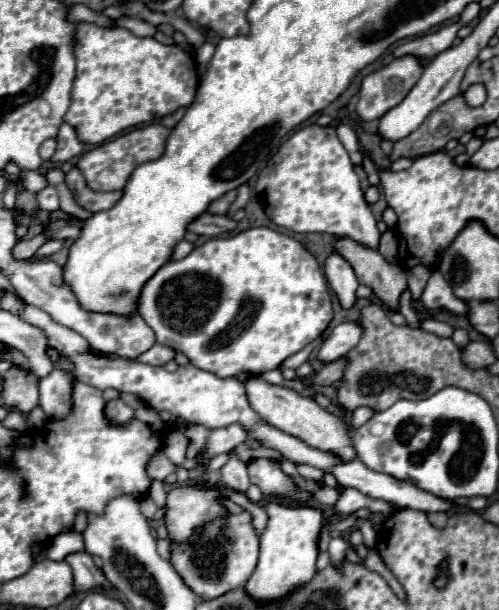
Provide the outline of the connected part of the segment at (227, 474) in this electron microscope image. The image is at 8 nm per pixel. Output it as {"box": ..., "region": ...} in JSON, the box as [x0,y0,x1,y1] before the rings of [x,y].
{"box":[222,456,250,494],"region":[[[232,456],[228,460],[228,464],[222,468],[222,484],[228,486],[228,488],[232,488],[232,490],[236,490],[236,492],[246,494],[246,490],[250,486],[246,464],[240,462],[236,456]]]}

